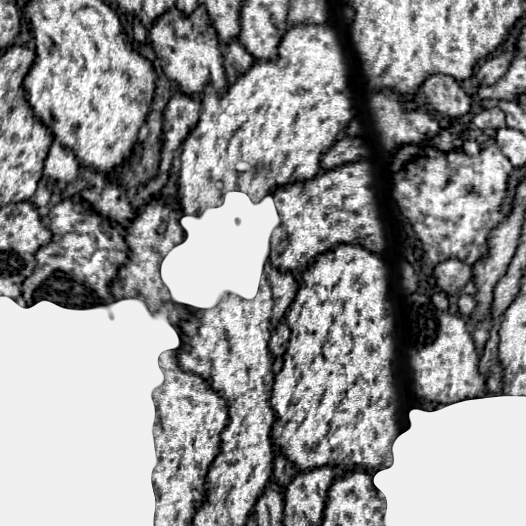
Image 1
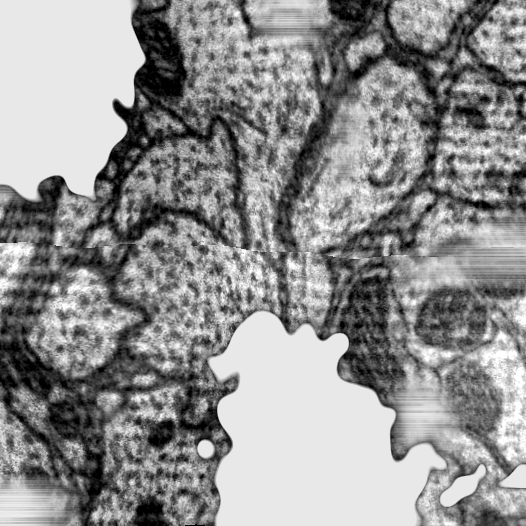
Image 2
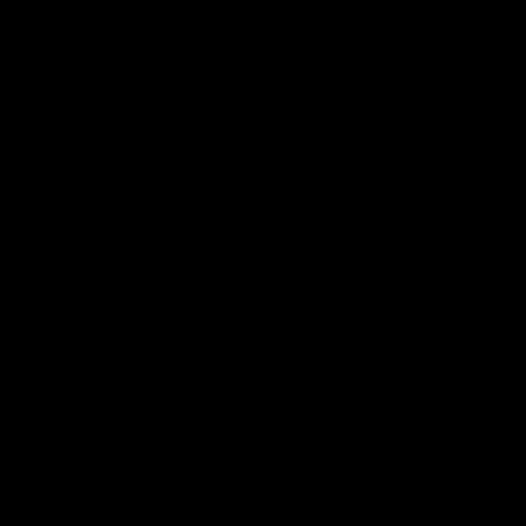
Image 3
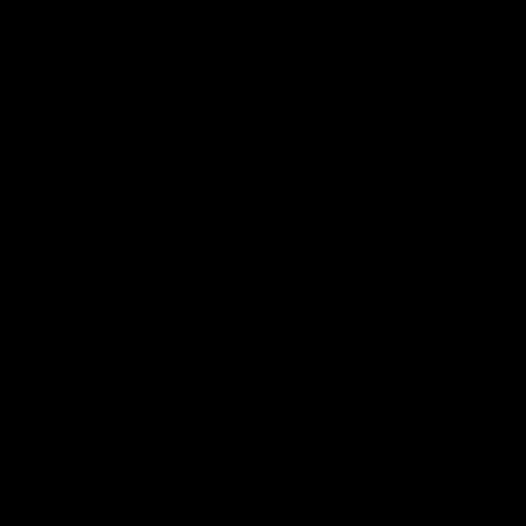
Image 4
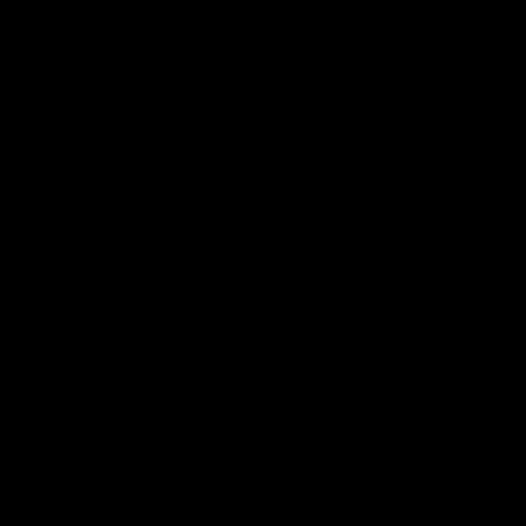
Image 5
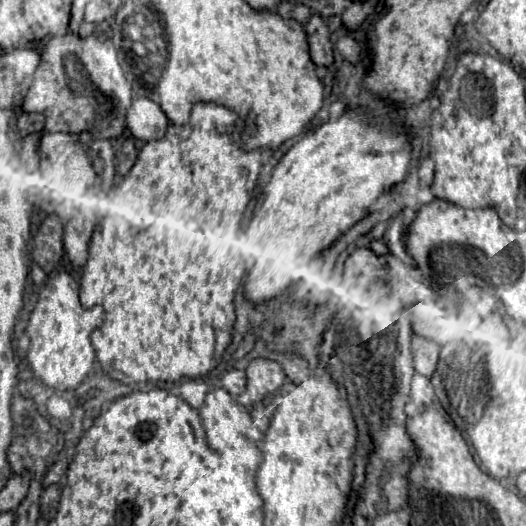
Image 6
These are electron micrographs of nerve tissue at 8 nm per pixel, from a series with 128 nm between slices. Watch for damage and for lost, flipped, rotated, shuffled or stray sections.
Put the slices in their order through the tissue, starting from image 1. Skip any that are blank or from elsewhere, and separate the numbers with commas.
1, 2, 6

